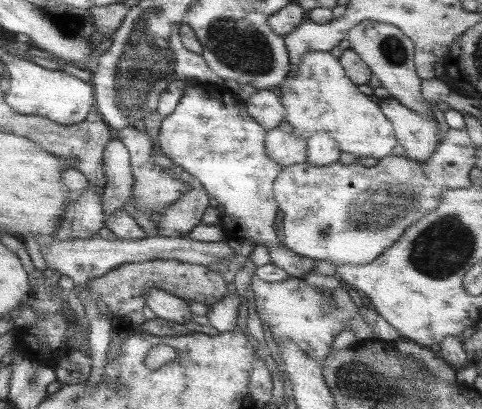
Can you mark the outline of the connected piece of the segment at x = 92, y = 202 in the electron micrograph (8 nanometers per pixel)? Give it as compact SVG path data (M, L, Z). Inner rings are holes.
M87 186L69 206L66 216L70 221L71 238L87 240L90 234L98 236L99 230L106 226L100 196L93 186Z

